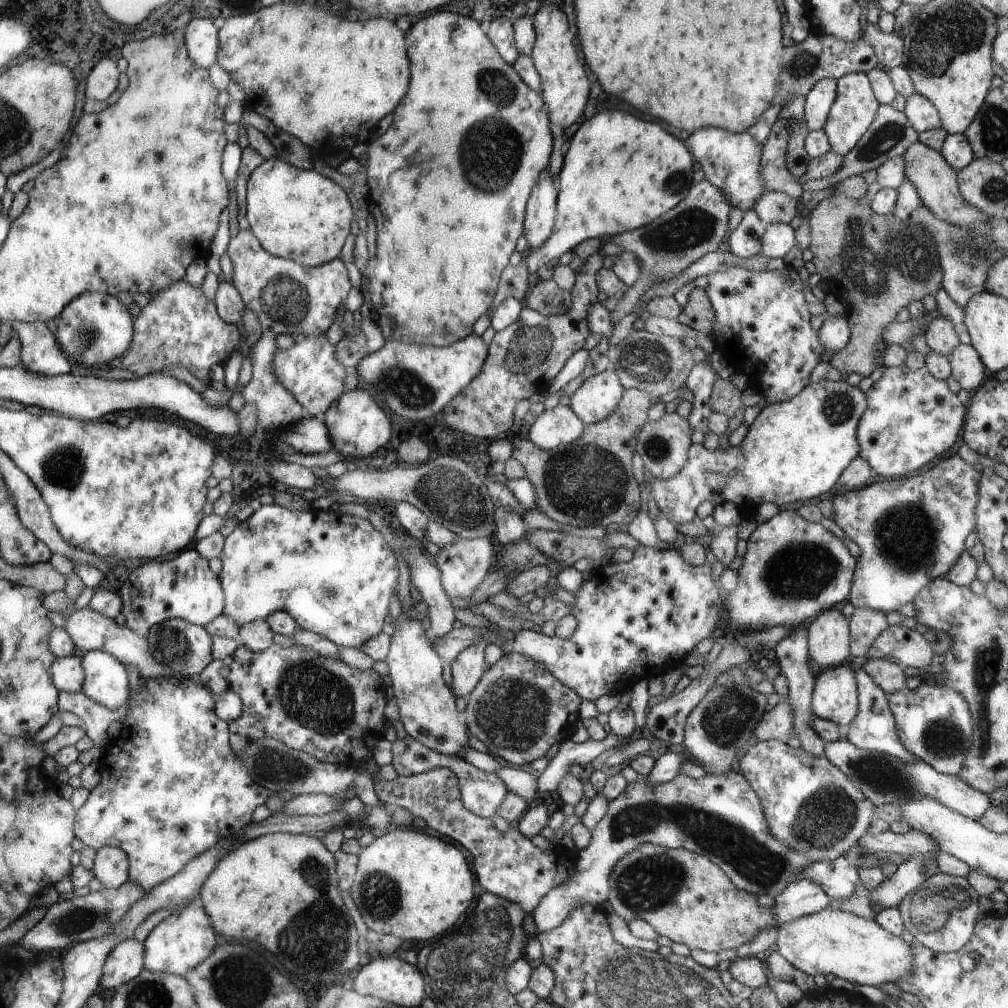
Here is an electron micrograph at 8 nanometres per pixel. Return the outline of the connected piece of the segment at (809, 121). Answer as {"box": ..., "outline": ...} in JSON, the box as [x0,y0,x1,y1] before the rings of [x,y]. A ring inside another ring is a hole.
{"box":[803,79,838,131],"outline":[[[836,79],[819,80],[805,97],[803,120],[806,126],[810,131],[822,129],[838,97],[838,82]]]}

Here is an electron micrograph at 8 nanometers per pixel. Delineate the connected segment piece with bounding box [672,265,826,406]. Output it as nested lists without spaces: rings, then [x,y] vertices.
[[[785,265],[782,270],[763,271],[730,267],[687,282],[672,294],[672,298],[683,308],[688,304],[688,296],[694,288],[702,288],[710,300],[716,315],[713,332],[718,336],[716,340],[722,356],[752,376],[754,397],[761,406],[786,402],[811,383],[810,373],[821,362],[820,358],[826,348],[810,326],[810,312],[804,298],[804,282],[797,269],[790,265]]]

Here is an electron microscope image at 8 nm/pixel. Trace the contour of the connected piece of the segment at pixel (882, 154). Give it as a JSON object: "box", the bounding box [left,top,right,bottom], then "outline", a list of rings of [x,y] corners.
{"box":[803,105,919,194],"outline":[[[892,105],[879,106],[876,111],[876,118],[874,122],[870,124],[870,128],[866,130],[866,134],[860,138],[858,144],[846,154],[842,162],[842,166],[826,178],[818,180],[807,180],[803,184],[803,192],[809,191],[811,194],[814,191],[823,190],[826,188],[832,188],[837,185],[840,181],[853,175],[860,175],[867,170],[876,170],[879,166],[882,166],[886,160],[896,158],[897,156],[904,156],[906,150],[910,148],[912,142],[918,141],[919,133],[912,128],[912,124],[904,111],[898,111],[896,107]]]}

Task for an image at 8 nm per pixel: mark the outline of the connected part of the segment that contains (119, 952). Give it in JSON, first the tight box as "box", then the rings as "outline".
{"box":[100,938,144,989],"outline":[[[128,938],[114,946],[104,962],[100,986],[114,989],[130,980],[134,980],[142,969],[144,960],[144,943]]]}

